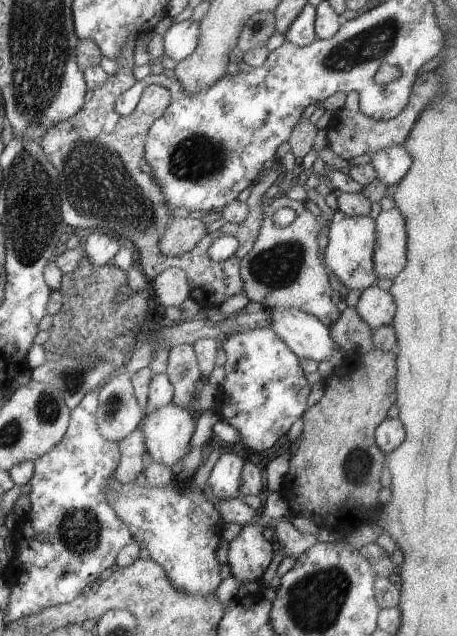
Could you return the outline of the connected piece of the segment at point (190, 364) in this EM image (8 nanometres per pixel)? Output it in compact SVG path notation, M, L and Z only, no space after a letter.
M178 344L169 349L165 373L174 388L172 403L194 415L190 402L193 400L195 382L201 376L192 345Z

